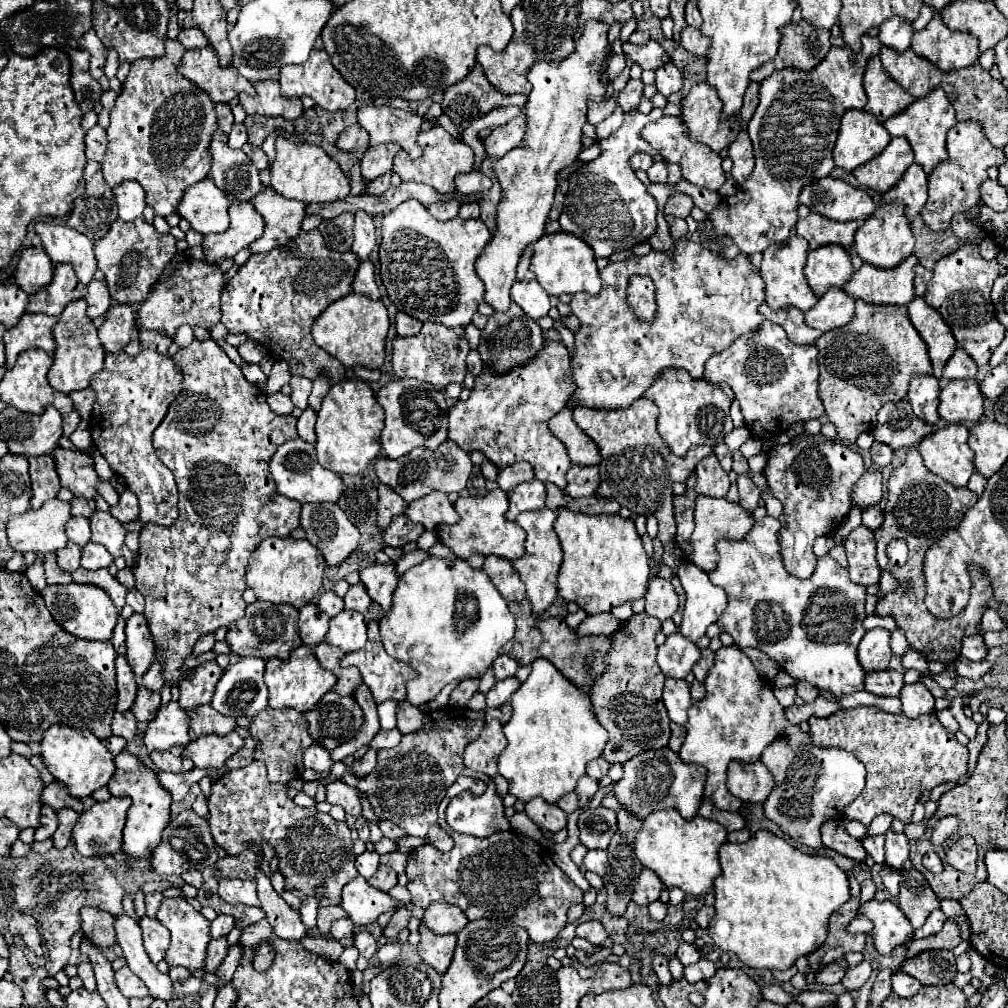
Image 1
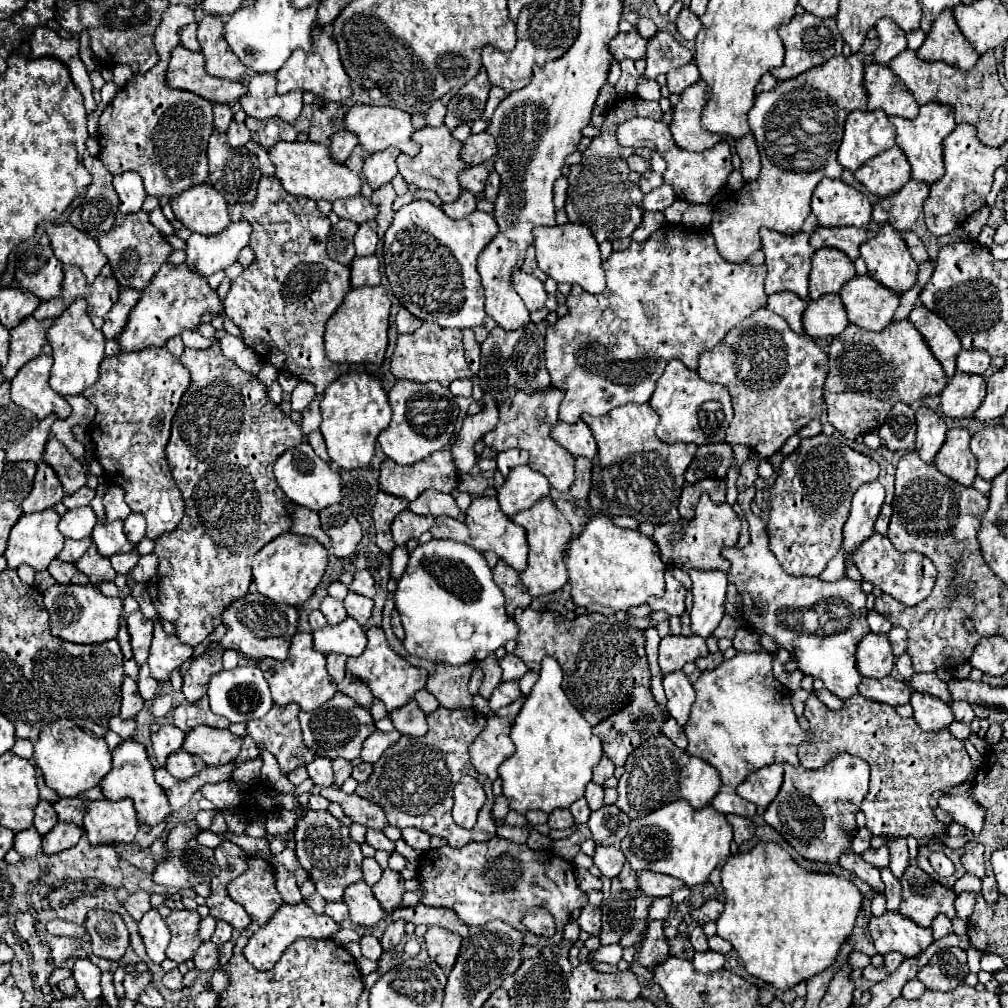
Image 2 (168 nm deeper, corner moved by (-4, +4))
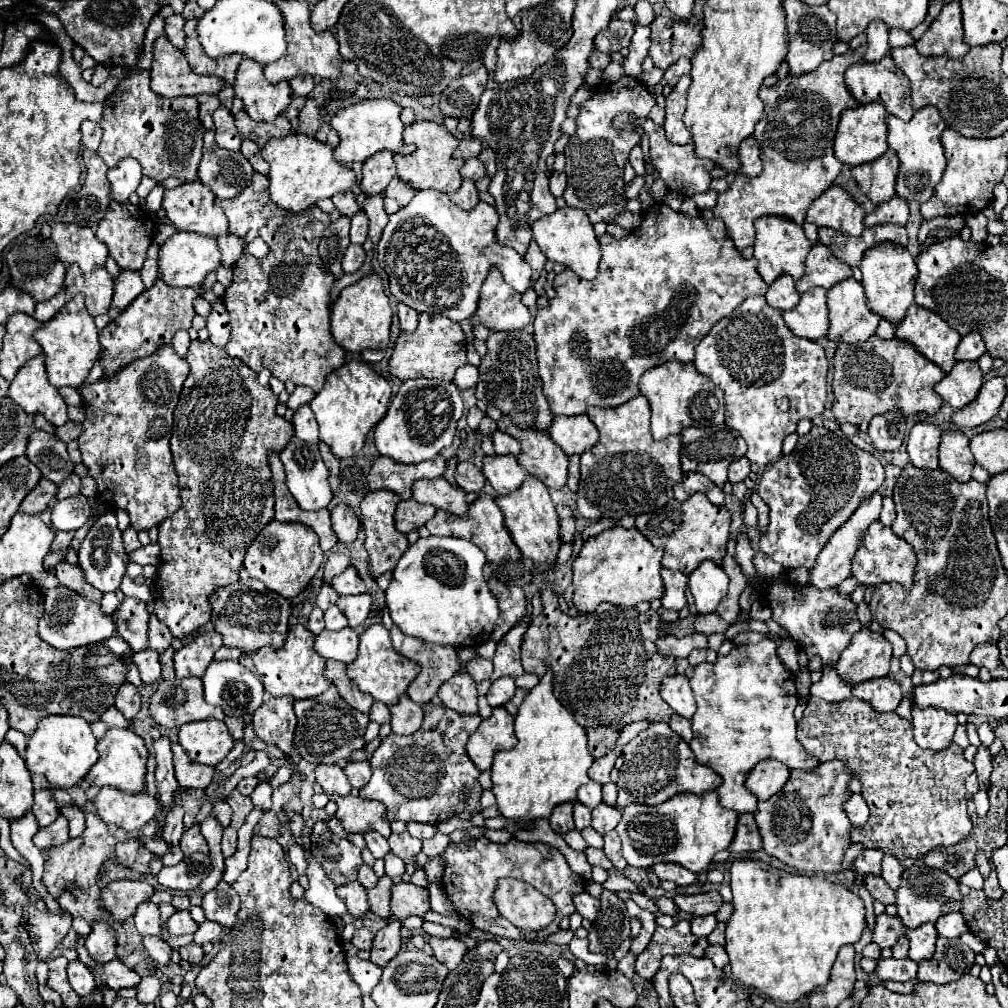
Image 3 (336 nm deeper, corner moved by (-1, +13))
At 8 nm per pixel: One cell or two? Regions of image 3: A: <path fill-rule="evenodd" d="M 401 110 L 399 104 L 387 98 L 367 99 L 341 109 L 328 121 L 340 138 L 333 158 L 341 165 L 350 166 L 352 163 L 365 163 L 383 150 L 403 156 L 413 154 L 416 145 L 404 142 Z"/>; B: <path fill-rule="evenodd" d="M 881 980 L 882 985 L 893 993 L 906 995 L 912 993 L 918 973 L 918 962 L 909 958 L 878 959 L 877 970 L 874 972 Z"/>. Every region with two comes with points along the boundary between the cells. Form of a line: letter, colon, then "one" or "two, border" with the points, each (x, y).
A: one
B: two, border (915, 980), (896, 981), (886, 979), (883, 982)

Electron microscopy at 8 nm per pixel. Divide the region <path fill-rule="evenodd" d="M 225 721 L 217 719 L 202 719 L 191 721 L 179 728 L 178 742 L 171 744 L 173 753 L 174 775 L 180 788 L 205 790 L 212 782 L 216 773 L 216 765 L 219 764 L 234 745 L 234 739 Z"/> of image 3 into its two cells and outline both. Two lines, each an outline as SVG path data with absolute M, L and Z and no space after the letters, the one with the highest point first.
M217 719L191 721L179 728L178 743L191 760L215 768L233 749L234 739L227 727Z
M172 743L174 775L180 788L205 790L212 782L216 769L191 760L181 743Z

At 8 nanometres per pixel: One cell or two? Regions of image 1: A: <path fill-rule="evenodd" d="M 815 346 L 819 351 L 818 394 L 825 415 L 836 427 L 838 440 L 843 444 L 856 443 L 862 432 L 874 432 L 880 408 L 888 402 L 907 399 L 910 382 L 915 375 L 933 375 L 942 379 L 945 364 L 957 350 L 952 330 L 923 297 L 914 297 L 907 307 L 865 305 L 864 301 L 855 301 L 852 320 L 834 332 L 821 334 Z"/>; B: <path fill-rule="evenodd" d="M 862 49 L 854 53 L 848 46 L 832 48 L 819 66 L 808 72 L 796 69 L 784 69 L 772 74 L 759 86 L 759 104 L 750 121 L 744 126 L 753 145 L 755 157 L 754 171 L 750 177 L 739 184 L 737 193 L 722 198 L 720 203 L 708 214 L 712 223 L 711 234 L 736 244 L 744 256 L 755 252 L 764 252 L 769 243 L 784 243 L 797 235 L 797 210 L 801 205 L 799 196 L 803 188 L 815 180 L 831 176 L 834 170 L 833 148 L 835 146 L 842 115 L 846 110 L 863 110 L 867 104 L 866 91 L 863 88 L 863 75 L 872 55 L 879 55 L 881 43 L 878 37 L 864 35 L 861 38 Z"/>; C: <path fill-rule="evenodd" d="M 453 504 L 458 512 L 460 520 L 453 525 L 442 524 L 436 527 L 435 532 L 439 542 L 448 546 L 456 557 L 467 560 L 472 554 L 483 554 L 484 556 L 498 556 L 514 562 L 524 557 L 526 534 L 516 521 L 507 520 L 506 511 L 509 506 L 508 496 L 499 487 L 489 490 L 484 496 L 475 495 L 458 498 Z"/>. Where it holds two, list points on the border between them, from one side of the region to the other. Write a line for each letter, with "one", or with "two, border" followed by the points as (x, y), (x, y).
A: two, border (907, 307), (906, 315), (926, 347), (933, 374)
B: one
C: one

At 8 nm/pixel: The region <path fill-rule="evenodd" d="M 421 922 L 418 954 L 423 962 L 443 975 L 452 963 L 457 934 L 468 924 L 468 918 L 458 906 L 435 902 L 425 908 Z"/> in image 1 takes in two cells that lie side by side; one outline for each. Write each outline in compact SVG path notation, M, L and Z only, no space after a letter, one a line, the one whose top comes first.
M435 902L424 910L424 917L421 921L425 929L433 934L459 934L468 924L468 918L461 913L458 906L446 904L445 902Z
M419 926L421 936L420 943L417 944L418 954L423 962L427 962L440 975L445 974L452 963L454 949L456 949L457 935L455 934L433 934L432 931Z

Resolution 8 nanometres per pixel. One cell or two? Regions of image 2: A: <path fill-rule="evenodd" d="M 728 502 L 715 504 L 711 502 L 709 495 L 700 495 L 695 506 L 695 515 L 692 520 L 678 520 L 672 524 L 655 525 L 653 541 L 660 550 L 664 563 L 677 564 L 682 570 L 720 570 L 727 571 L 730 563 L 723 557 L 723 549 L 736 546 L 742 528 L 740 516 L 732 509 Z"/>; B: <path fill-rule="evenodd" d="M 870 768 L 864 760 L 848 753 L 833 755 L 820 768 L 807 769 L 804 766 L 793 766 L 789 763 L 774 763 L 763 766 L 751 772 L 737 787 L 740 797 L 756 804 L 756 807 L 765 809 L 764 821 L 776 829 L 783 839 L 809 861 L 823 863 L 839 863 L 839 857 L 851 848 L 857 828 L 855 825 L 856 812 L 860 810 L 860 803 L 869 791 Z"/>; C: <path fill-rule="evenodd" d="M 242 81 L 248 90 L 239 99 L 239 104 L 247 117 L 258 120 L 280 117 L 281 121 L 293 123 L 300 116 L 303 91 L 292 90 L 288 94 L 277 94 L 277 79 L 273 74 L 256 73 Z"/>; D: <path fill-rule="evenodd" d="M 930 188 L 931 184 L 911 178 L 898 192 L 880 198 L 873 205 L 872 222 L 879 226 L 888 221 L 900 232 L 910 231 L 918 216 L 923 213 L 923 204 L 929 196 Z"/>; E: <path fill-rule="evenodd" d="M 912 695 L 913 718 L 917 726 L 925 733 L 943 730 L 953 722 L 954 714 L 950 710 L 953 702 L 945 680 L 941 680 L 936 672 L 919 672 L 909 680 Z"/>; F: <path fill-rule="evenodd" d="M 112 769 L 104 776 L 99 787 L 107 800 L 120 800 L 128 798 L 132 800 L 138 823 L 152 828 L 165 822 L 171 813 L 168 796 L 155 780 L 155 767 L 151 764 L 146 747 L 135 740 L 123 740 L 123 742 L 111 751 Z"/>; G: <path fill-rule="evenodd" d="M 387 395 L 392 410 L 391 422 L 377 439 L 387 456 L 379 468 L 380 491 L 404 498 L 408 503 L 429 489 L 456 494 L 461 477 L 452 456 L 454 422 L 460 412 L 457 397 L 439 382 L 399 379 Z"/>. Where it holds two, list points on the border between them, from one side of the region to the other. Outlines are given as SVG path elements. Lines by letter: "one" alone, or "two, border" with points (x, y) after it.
A: one
B: two, border (783, 763), (782, 783), (765, 809)
C: one
D: one
E: two, border (912, 690), (935, 695), (949, 705)
F: one
G: two, border (454, 437), (440, 449), (429, 453), (414, 463), (400, 464), (389, 457), (387, 458)

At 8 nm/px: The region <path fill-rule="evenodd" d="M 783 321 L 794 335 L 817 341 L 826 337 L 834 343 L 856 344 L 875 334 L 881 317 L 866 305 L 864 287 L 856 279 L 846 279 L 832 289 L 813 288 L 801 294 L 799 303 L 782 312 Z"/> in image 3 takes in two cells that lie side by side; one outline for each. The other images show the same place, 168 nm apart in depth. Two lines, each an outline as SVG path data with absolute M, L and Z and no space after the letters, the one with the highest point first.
M852 278L827 290L827 308L829 328L826 339L836 344L867 341L882 320L867 307L862 283Z
M813 288L801 294L799 303L782 312L783 321L794 335L817 341L827 336L829 328L829 310L827 308L827 290Z

